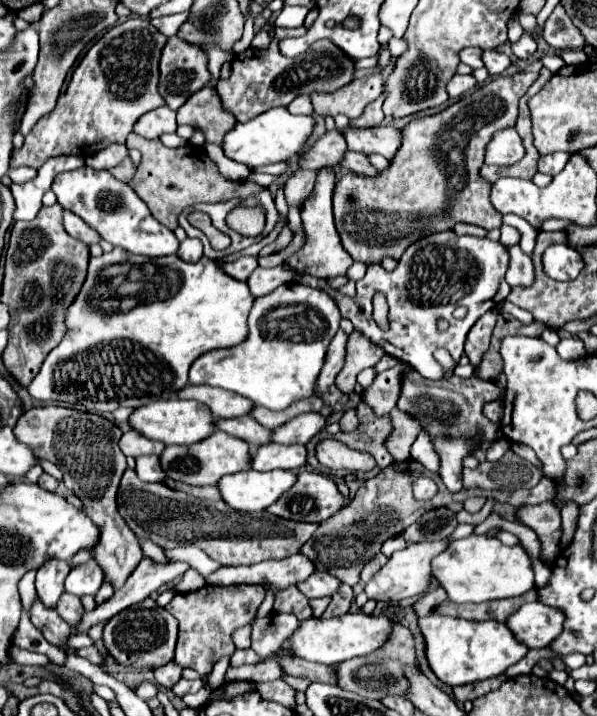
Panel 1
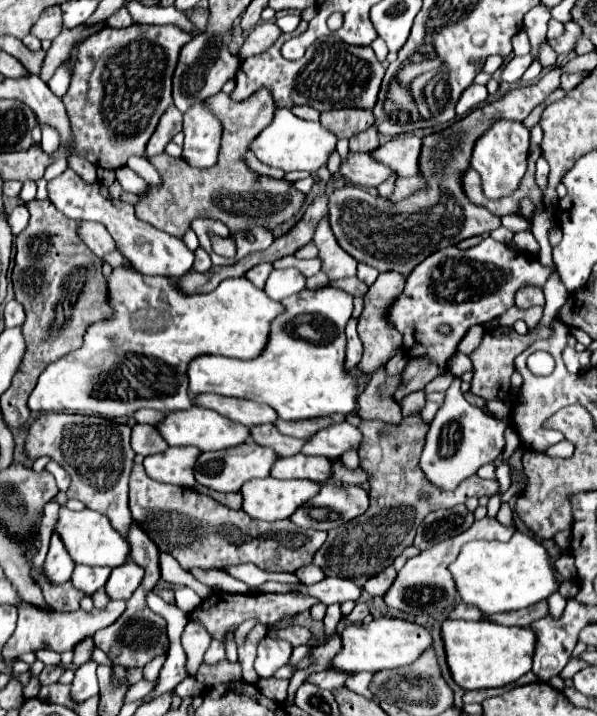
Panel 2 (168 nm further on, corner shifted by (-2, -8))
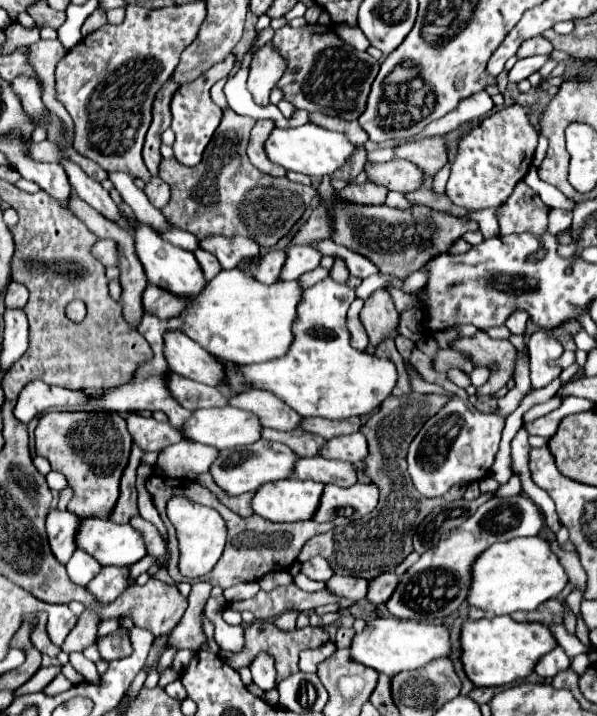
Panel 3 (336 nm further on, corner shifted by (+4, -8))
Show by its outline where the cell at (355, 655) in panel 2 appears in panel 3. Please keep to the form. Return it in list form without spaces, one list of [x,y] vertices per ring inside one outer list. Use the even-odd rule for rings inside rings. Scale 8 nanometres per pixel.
[[[374,619],[366,625],[362,633],[356,633],[352,641],[352,659],[376,669],[378,673],[386,673],[390,677],[402,673],[402,671],[414,671],[422,669],[434,659],[450,657],[452,643],[448,627],[444,625],[432,625],[422,621],[410,621],[410,619]]]

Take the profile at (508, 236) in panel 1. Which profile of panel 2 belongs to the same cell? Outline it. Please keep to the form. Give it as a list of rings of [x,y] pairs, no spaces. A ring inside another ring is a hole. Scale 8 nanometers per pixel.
[[[521,231],[515,234],[512,239],[512,246],[516,249],[526,252],[539,254],[540,247],[534,238],[532,232]]]

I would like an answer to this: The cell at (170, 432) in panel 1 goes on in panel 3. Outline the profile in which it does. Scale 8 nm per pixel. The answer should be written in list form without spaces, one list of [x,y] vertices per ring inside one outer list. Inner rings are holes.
[[[226,405],[222,409],[198,409],[184,425],[182,435],[212,445],[216,449],[230,449],[238,445],[248,445],[260,439],[262,423],[260,419],[244,409]]]

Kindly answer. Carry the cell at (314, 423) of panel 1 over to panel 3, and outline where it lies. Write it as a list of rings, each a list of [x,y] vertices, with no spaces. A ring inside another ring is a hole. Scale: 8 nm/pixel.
[[[352,433],[348,437],[330,439],[324,445],[324,449],[320,451],[320,455],[326,457],[326,459],[342,459],[342,461],[358,463],[368,455],[366,437],[362,433]]]

